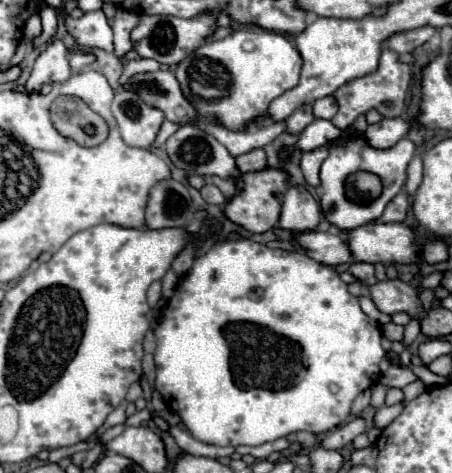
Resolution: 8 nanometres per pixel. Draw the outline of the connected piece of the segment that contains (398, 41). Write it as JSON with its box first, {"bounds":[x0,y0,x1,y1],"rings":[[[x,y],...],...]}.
{"bounds":[386,26,436,54],"rings":[[[422,26],[422,28],[414,28],[414,30],[408,30],[408,32],[398,32],[396,36],[390,36],[386,40],[386,46],[398,54],[404,54],[404,52],[412,52],[414,48],[422,46],[424,42],[430,40],[430,36],[434,34],[436,30],[432,26]]]}

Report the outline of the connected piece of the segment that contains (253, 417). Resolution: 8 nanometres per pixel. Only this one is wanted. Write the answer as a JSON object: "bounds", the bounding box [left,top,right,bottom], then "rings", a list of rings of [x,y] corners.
{"bounds":[154,240,386,446],"rings":[[[252,240],[220,242],[220,244],[214,244],[206,254],[198,256],[190,272],[174,288],[174,294],[168,300],[168,308],[158,322],[154,336],[156,336],[156,352],[154,352],[156,390],[166,400],[166,406],[170,406],[182,418],[184,426],[190,430],[194,438],[208,444],[218,444],[218,446],[240,446],[240,444],[258,446],[300,430],[324,434],[336,428],[338,424],[350,418],[350,406],[354,398],[360,392],[372,388],[380,380],[380,360],[386,354],[382,348],[380,324],[370,320],[360,310],[358,298],[348,292],[348,286],[340,280],[336,270],[304,256],[304,252],[268,248],[266,244],[252,242]]]}

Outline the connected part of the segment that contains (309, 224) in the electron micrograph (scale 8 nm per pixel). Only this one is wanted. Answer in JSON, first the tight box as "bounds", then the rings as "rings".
{"bounds":[280,186,322,232],"rings":[[[290,186],[284,194],[280,228],[290,232],[310,232],[316,230],[322,218],[320,204],[304,186]]]}

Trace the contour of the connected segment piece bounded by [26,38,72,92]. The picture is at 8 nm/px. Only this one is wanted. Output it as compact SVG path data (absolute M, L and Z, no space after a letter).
M52 40L48 48L36 58L34 70L26 82L28 92L40 92L44 84L64 82L72 76L72 68L68 64L68 50L60 40Z

